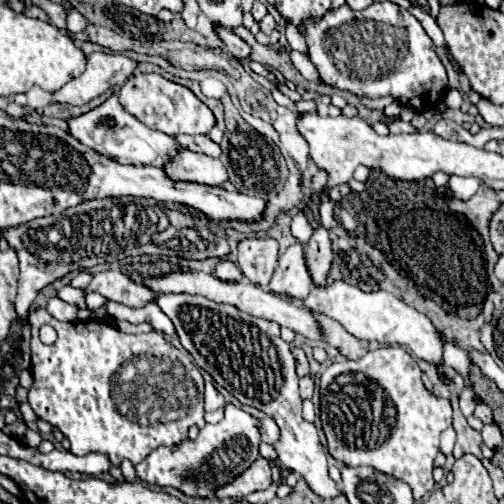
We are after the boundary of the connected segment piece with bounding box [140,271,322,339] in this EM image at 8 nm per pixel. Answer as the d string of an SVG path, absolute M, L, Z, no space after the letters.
M172 271L172 273L160 275L160 277L140 277L140 283L148 285L148 289L152 289L152 291L186 291L186 293L192 293L192 295L202 295L202 297L206 297L210 301L216 301L216 303L230 303L230 305L238 307L240 311L250 313L254 317L270 319L270 321L276 321L284 327L290 327L290 329L294 329L296 333L300 333L304 337L310 337L310 339L322 337L322 333L318 329L318 323L314 321L314 317L306 309L294 307L290 301L280 299L278 295L274 295L270 291L264 291L258 285L248 283L248 281L220 281L216 275L202 273L202 271Z

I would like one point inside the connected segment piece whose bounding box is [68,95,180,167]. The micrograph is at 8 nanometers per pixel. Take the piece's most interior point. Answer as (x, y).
(109, 129)

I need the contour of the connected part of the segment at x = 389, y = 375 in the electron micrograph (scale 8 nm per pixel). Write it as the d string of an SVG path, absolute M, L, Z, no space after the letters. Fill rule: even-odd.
M400 345L372 349L362 359L332 363L326 367L320 379L320 403L328 451L336 461L346 465L370 465L382 473L394 475L410 485L416 501L434 490L432 469L438 453L438 437L452 425L452 407L448 399L428 393L418 363Z

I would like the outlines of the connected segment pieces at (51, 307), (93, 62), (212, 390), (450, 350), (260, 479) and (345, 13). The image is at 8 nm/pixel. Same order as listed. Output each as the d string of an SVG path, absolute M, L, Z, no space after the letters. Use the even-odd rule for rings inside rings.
M54 297L54 299L48 301L46 311L48 311L54 319L58 319L58 321L74 321L74 319L76 319L76 313L78 313L78 307L70 305L70 303L64 303L62 299Z
M92 53L86 63L86 71L66 83L60 91L52 93L52 103L86 105L88 101L100 97L112 85L122 85L126 77L134 71L136 61L114 55L114 53Z
M208 379L206 381L206 411L216 411L220 407L226 407L226 401L218 393L218 389L214 387L214 383Z
M448 343L448 345L444 347L442 365L454 367L458 373L462 373L462 375L464 375L466 385L470 385L470 381L468 381L468 365L470 365L470 359L468 359L468 355L466 355L466 353L464 353L460 347L456 347L456 345Z
M258 457L238 479L234 479L230 485L224 485L216 491L216 497L248 497L254 491L268 489L272 483L270 479L270 465L264 457Z
M374 1L370 7L362 11L348 9L348 5L342 5L338 9L328 9L320 19L306 17L302 21L302 29L304 29L302 31L304 41L308 45L308 59L314 63L322 83L326 85L368 99L392 95L398 103L408 105L416 111L424 111L430 107L434 109L440 103L442 93L448 89L446 69L434 51L432 39L406 9L390 1Z

